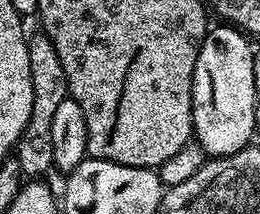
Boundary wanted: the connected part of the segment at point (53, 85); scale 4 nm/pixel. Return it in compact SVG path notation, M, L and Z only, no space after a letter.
M44 35L31 36L28 41L28 63L32 71L32 115L28 115L28 123L20 135L16 146L16 159L20 163L20 171L23 178L38 179L42 173L51 172L54 169L54 156L52 155L52 119L56 116L56 107L68 100L66 88L66 76L64 66L60 64L60 55L56 55L56 47Z

